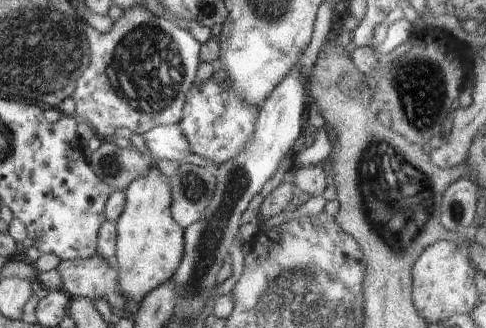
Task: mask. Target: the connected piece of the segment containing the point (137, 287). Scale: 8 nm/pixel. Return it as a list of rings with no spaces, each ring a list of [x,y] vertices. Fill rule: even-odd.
[[[157,167],[150,168],[145,177],[133,181],[123,193],[125,206],[116,222],[117,287],[123,297],[139,306],[153,289],[173,278],[183,259],[184,230],[171,215],[169,184]]]

